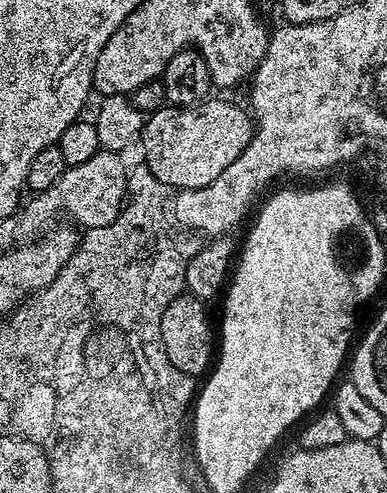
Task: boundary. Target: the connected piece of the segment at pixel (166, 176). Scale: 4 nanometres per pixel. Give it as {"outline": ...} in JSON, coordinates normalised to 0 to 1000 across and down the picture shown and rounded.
{"outline":[[[535,201],[512,213],[478,217],[426,217],[408,221],[398,231],[375,239],[362,272],[362,296],[367,294],[367,318],[372,341],[398,357],[411,377],[439,381],[439,387],[475,383],[525,383],[568,363],[568,353],[641,298],[661,260],[654,235],[633,219],[602,213],[594,205],[553,205]]]}

